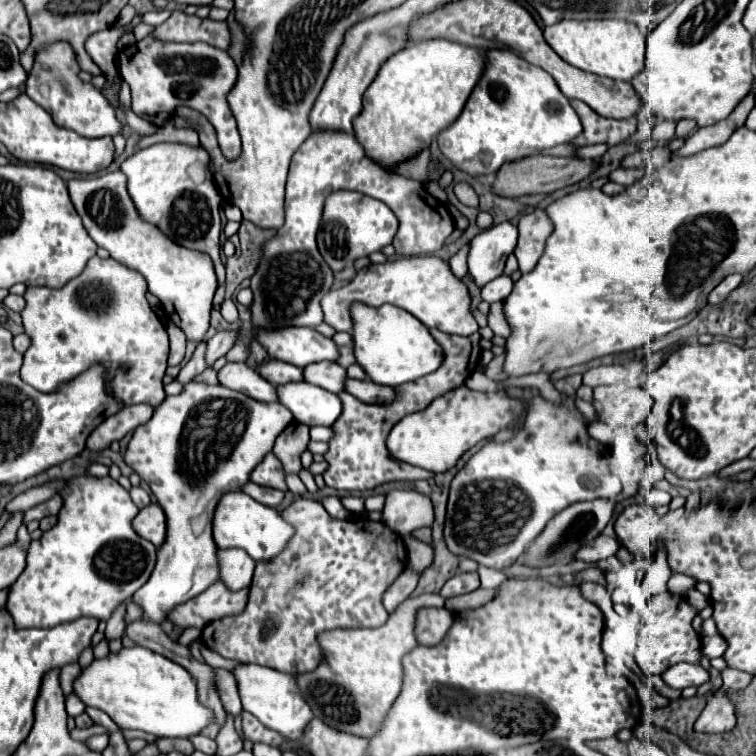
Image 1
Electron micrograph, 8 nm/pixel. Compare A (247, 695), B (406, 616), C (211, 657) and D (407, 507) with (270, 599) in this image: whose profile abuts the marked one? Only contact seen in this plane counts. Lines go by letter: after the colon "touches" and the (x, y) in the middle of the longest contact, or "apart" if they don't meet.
A: touches (270, 667)
B: touches (341, 628)
C: touches (219, 653)
D: touches (390, 530)

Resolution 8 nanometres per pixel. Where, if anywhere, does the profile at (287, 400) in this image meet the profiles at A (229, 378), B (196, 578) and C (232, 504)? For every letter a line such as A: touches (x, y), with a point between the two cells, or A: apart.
A: touches (278, 394)
B: touches (288, 409)
C: apart

